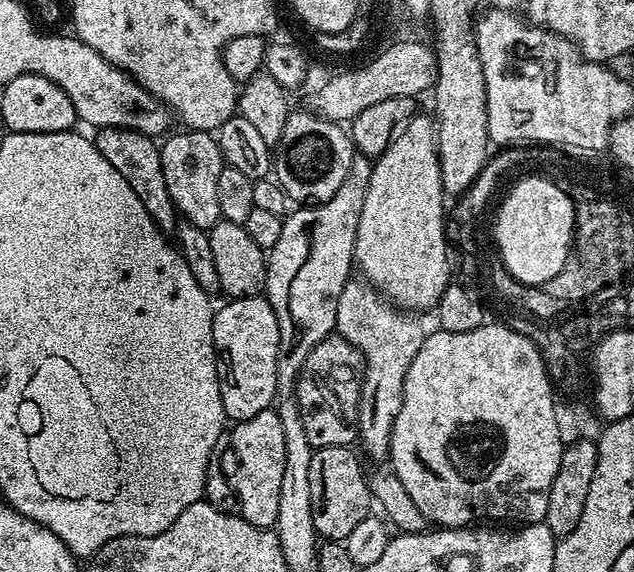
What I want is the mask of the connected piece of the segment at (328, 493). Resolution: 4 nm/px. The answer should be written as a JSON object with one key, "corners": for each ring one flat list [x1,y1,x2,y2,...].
{"corners":[[320,447,315,450,312,457,312,466,308,469,308,482,310,482,312,488,312,521,314,522,314,528,317,529,319,536,326,541,345,541,348,537,348,533,352,533,352,529,356,529,356,525,360,525,360,521,364,521,367,515,372,511,372,496,370,493,370,484,368,482,367,472,362,472,362,463,353,455,353,450,350,447]]}

